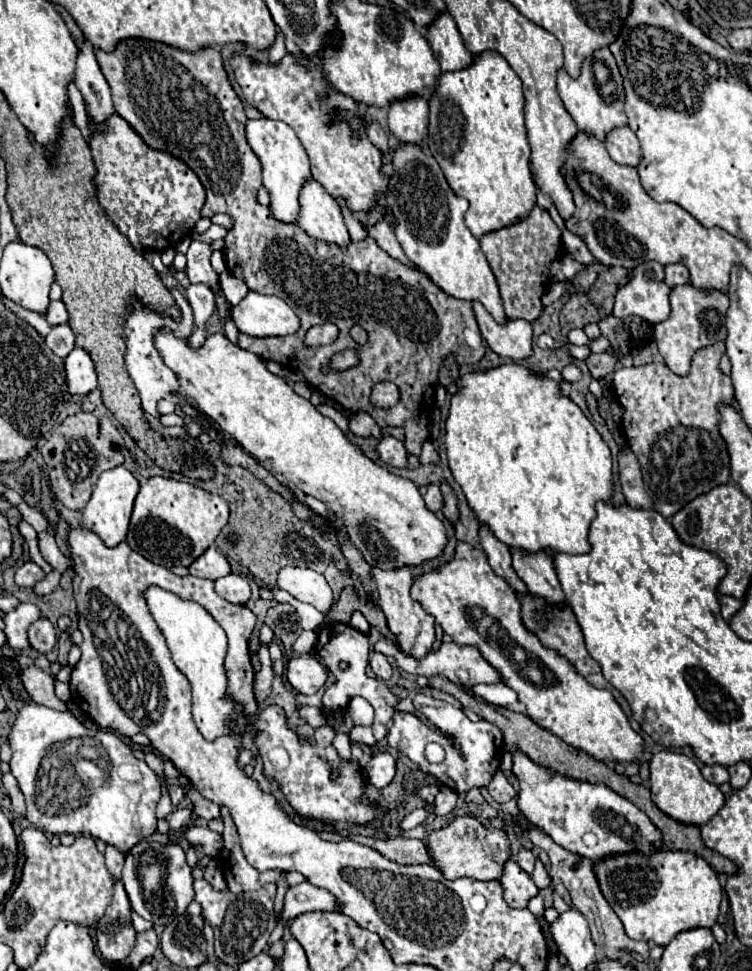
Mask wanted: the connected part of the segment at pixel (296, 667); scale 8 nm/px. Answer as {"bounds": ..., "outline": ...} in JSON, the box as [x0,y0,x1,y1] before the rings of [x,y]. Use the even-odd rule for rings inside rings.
{"bounds":[285,655,329,695],"outline":[[[307,655],[307,657],[291,659],[287,663],[285,677],[295,691],[299,691],[303,695],[313,695],[325,685],[325,681],[329,677],[329,671],[317,659],[317,655]]]}

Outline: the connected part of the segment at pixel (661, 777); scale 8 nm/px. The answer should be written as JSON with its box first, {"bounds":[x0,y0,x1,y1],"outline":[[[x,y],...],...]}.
{"bounds":[651,751,725,827],"outline":[[[671,751],[655,753],[651,759],[651,799],[653,803],[679,823],[693,823],[695,827],[705,825],[723,805],[725,795],[717,785],[703,779],[699,767],[687,757]]]}

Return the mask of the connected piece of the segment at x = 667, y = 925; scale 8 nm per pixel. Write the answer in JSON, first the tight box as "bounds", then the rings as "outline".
{"bounds":[595,851,723,947],"outline":[[[659,851],[649,857],[643,853],[617,855],[611,859],[603,859],[595,863],[595,873],[601,885],[601,891],[617,917],[625,925],[625,933],[631,939],[645,939],[655,945],[667,947],[669,939],[673,939],[681,931],[689,931],[689,927],[713,927],[719,919],[719,905],[723,899],[723,889],[717,879],[717,873],[697,855],[683,851]]]}

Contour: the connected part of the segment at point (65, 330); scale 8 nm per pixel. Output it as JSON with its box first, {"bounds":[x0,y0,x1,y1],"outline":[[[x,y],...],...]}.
{"bounds":[45,325,75,359],"outline":[[[55,325],[45,337],[45,343],[57,357],[65,359],[75,349],[75,335],[69,325]]]}

